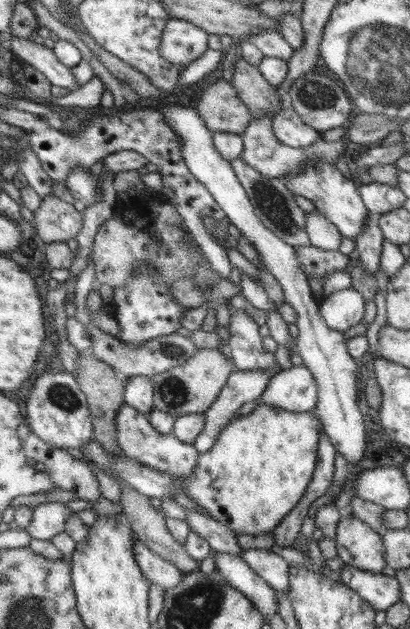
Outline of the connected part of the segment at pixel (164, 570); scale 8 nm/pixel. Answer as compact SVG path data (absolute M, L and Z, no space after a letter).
M136 538L132 548L136 564L150 585L159 585L167 590L181 583L184 574L173 562L163 559Z

